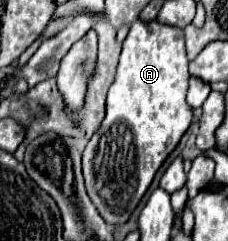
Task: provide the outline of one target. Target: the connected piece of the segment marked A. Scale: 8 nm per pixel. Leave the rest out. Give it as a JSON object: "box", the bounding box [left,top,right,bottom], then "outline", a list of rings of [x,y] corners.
{"box":[83,19,193,225],"outline":[[[137,19],[131,25],[127,39],[123,41],[123,51],[119,57],[115,81],[109,87],[107,95],[107,113],[101,121],[95,135],[89,139],[83,151],[83,177],[87,193],[97,207],[99,215],[109,225],[123,225],[139,205],[141,197],[149,189],[155,173],[163,165],[163,161],[173,153],[177,143],[181,141],[183,133],[189,129],[193,121],[193,109],[185,101],[187,87],[189,87],[189,61],[185,57],[185,43],[183,31],[173,27],[163,27],[157,21],[141,23]]]}

